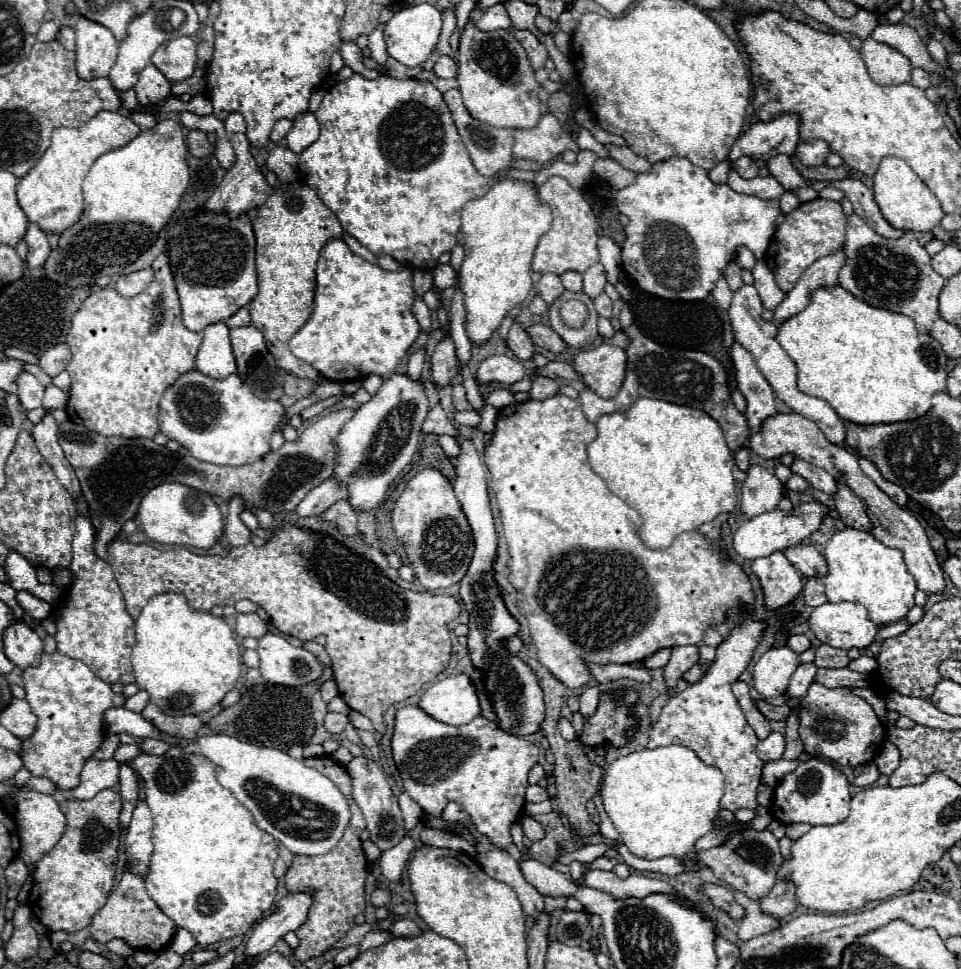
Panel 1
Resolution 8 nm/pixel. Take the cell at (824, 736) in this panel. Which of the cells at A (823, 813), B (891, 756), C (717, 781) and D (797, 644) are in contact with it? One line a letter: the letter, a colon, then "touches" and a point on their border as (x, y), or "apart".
A: touches (818, 757)
B: touches (878, 750)
C: apart
D: apart

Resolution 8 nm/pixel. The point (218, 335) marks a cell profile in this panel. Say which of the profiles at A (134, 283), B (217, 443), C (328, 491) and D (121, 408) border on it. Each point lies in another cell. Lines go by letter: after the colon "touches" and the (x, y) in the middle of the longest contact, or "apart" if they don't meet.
A: apart
B: touches (213, 377)
C: apart
D: touches (197, 350)

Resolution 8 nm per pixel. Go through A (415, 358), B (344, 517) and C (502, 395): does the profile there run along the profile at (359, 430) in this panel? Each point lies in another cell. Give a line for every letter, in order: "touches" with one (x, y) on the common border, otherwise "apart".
A: touches (412, 377)
B: touches (351, 506)
C: apart

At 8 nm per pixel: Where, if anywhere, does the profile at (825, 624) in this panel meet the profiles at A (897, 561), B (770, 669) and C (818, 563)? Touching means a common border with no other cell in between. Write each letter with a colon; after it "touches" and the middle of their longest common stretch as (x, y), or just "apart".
A: touches (862, 606)
B: apart
C: apart

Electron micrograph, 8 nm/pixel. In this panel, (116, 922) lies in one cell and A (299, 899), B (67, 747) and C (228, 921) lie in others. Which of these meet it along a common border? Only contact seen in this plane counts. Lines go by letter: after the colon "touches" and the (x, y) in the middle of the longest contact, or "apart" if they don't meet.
A: apart
B: apart
C: touches (158, 905)

